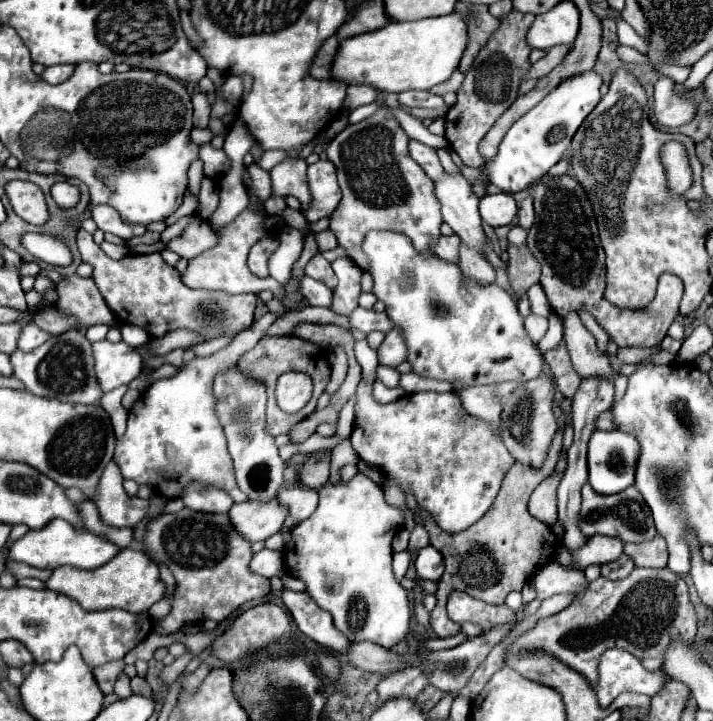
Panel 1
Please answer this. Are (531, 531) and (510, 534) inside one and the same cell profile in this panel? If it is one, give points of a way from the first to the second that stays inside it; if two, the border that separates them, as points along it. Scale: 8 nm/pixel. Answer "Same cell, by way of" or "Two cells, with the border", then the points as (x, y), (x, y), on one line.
Same cell, by way of (520, 527)

